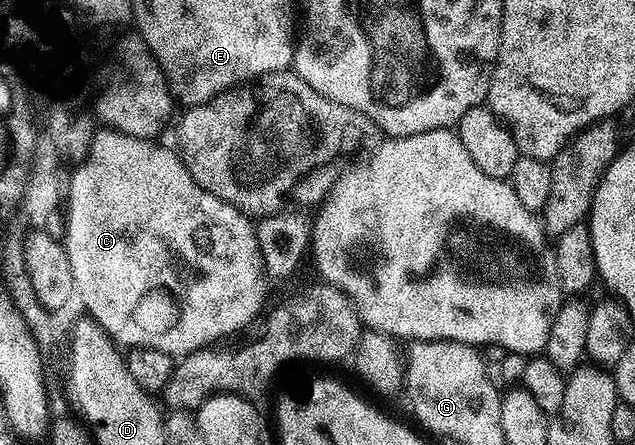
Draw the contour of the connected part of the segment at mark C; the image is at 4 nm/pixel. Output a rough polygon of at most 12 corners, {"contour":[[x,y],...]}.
{"contour":[[156,140],[72,170],[76,296],[175,359],[265,305],[255,225]]}

